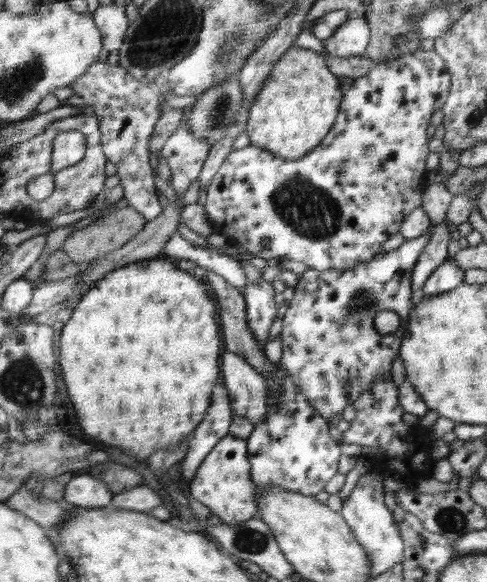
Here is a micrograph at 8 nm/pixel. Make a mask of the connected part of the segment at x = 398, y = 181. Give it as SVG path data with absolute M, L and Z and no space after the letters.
M422 49L416 50L412 54L404 54L396 59L391 59L383 63L375 63L370 71L360 78L354 79L353 84L344 93L344 98L340 101L340 110L334 125L328 131L328 134L322 142L312 149L312 152L306 153L300 159L285 159L280 155L272 154L262 147L252 144L233 150L222 162L220 168L213 176L211 183L207 187L206 205L204 206L207 216L211 219L211 226L214 234L224 234L228 236L230 243L242 246L252 255L269 260L286 258L303 262L310 268L325 271L328 269L348 270L360 264L371 262L378 252L382 252L382 242L386 242L392 234L400 230L400 224L403 224L404 217L422 206L422 192L424 192L424 180L426 180L426 156L430 154L428 148L428 124L432 114L440 108L440 104L447 102L448 94L451 90L451 73L444 60L434 51L424 52Z

